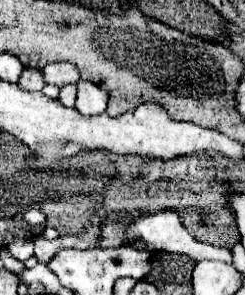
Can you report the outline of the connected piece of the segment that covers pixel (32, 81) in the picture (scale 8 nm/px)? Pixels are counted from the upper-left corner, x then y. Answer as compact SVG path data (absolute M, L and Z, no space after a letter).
M24 69L16 85L22 87L22 89L26 89L26 91L40 91L46 83L44 83L42 73L38 69Z

